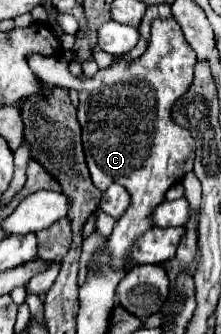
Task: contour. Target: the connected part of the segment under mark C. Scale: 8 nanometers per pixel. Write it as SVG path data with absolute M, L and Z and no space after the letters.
M172 16L152 22L150 42L140 58L132 62L124 56L114 58L112 66L98 70L92 78L72 76L64 56L30 54L28 58L30 70L34 70L44 84L78 92L78 122L82 126L82 142L94 186L106 190L112 182L118 182L130 194L130 206L116 220L108 238L114 268L124 270L124 258L132 244L152 228L150 214L154 206L164 200L172 184L178 184L192 170L194 140L190 130L172 120L172 106L190 88L194 64L196 54Z

